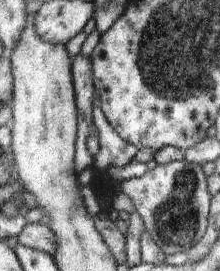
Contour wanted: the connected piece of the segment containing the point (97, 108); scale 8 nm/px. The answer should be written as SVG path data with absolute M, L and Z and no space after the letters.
M96 93L93 97L93 124L97 129L100 151L93 157L93 163L100 171L123 167L136 155L136 147L124 141L114 129L101 110L101 101Z

